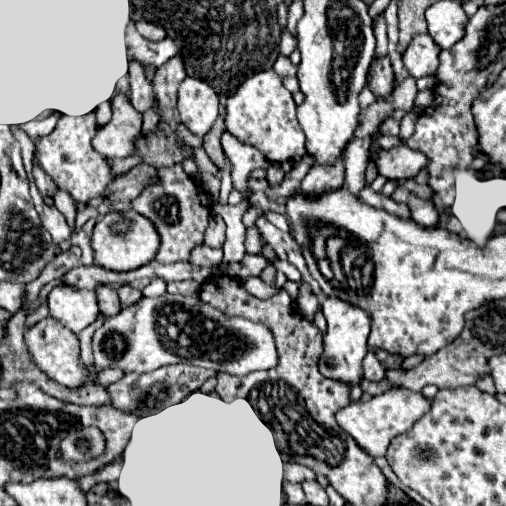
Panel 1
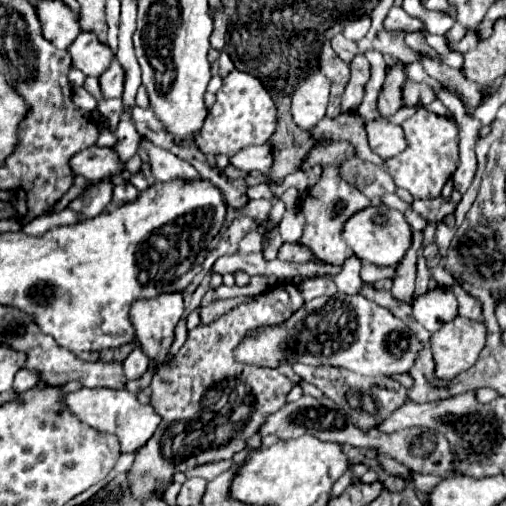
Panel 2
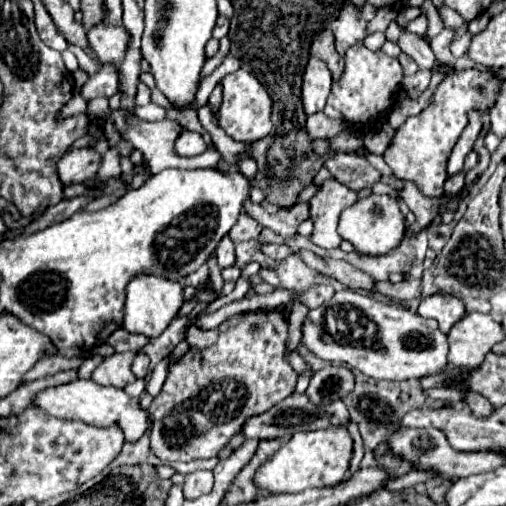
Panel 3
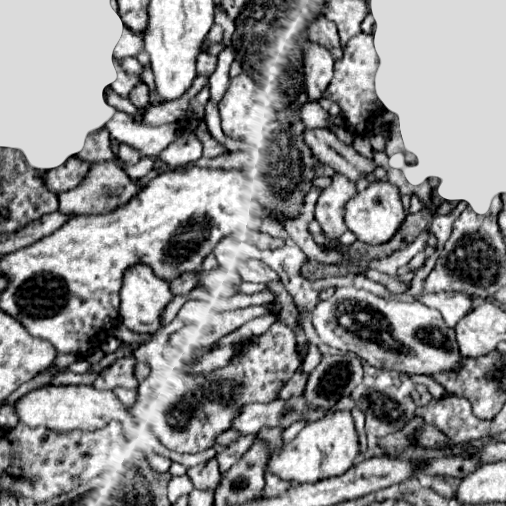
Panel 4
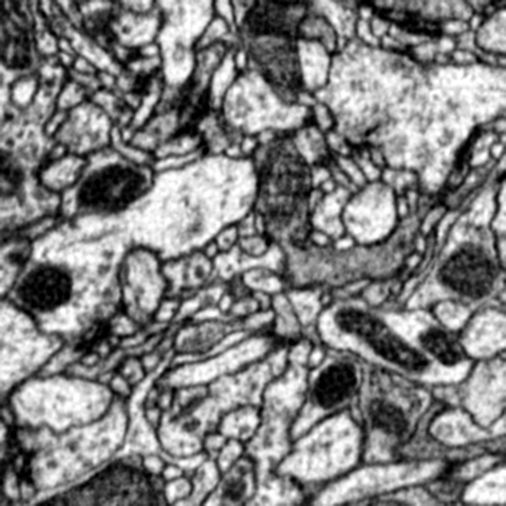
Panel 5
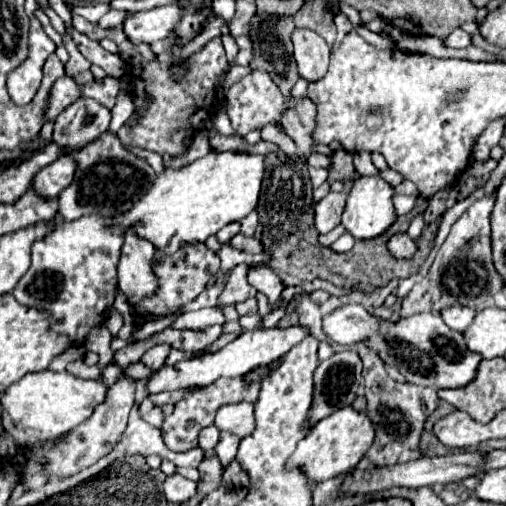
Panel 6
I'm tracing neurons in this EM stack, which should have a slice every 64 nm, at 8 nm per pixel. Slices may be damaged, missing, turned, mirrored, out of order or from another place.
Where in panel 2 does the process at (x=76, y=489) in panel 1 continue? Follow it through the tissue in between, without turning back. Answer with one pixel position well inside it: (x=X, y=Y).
(x=460, y=498)

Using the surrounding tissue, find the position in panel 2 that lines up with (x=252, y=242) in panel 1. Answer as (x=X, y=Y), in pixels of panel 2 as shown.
(x=253, y=242)

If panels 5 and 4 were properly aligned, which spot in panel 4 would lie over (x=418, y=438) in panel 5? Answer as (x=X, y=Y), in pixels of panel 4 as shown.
(x=421, y=432)

